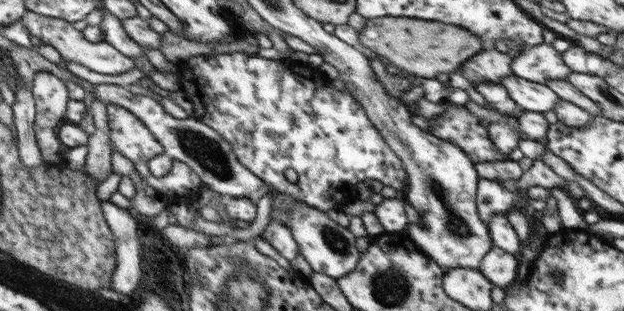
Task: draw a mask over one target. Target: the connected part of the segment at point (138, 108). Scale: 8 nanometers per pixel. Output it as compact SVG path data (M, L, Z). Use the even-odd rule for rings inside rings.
M95 84L94 97L106 105L110 103L133 112L133 115L136 115L141 123L149 127L160 140L164 153L173 160L182 161L192 167L192 170L200 175L204 185L224 198L246 197L257 203L263 195L270 193L267 184L237 159L229 142L205 123L195 118L175 119L165 112L158 101L149 96L133 94L128 87L115 84Z

